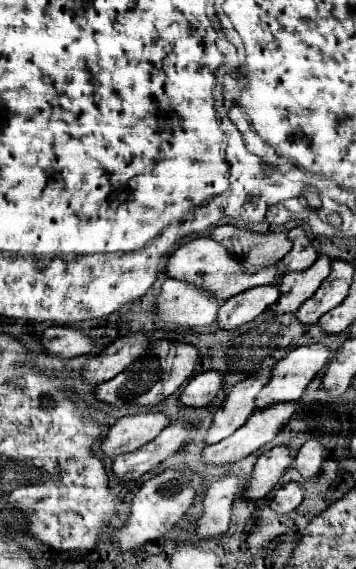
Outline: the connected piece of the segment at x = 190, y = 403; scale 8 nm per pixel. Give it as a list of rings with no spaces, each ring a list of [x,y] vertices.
[[[205,371],[195,375],[187,387],[179,393],[179,405],[183,407],[207,407],[217,397],[217,391],[223,387],[225,377],[219,371]]]

